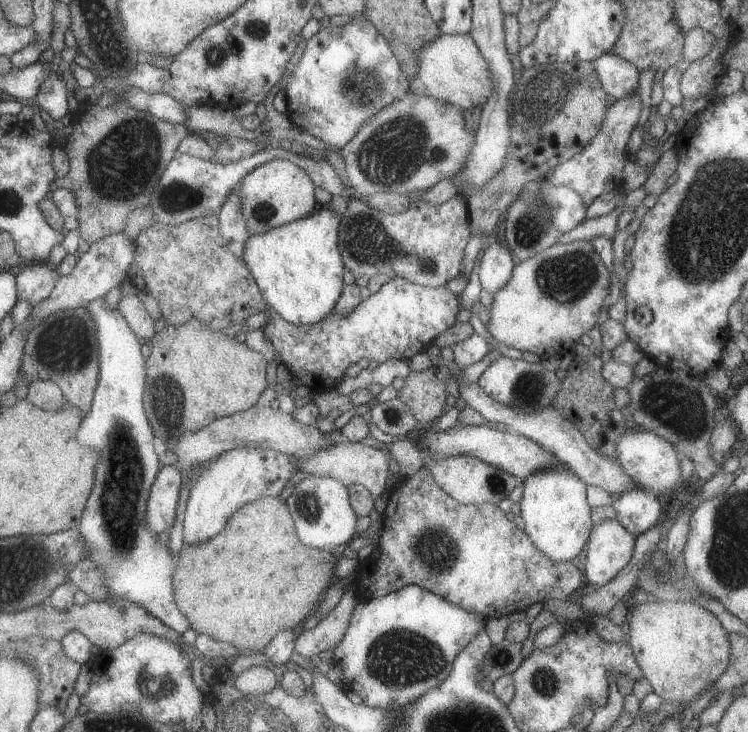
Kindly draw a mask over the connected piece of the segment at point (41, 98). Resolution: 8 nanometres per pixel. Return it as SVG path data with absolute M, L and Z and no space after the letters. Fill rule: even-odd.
M51 73L39 87L34 102L49 114L52 120L61 120L68 112L65 83L56 73Z

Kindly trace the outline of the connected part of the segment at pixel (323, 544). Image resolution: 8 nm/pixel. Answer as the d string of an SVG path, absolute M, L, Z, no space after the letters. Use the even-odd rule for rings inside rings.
M307 475L284 501L294 522L296 535L308 547L331 548L349 542L356 536L357 515L351 508L348 488L331 477Z

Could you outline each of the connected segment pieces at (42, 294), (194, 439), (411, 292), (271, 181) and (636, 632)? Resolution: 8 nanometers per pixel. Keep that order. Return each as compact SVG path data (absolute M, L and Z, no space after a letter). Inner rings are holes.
M24 263L14 271L17 300L25 300L32 307L51 294L58 274L47 263Z
M253 405L247 410L212 420L207 426L204 426L197 432L183 433L181 438L179 438L173 446L160 449L161 451L171 450L173 454L177 455L178 460L175 466L178 470L181 468L181 470L179 470L181 484L179 494L177 494L175 522L172 523L167 542L172 557L178 558L183 546L183 514L189 494L184 484L189 477L189 469L193 463L201 464L201 462L215 459L225 451L238 449L239 447L262 448L263 450L271 449L272 451L283 453L290 457L306 457L311 453L317 452L320 448L330 445L329 441L325 440L321 435L322 432L317 429L316 425L301 424L297 422L290 413L282 413L279 409L271 409L271 407L262 408L258 405Z
M395 277L346 315L331 311L309 326L291 324L267 306L267 322L261 330L279 354L280 365L315 396L335 388L349 364L361 358L378 364L387 359L409 361L414 354L425 351L441 332L453 326L461 309L459 302L459 296L444 286L424 287Z
M273 159L252 168L242 178L238 190L242 215L250 234L261 234L276 226L284 225L310 215L311 209L315 206L316 201L313 197L313 189L315 187L313 181L307 176L307 173L287 159Z
M691 600L641 603L630 607L628 644L634 659L641 669L643 678L651 685L653 692L665 702L678 702L681 707L694 701L712 687L718 676L727 668L730 657L728 632L719 619L706 608Z

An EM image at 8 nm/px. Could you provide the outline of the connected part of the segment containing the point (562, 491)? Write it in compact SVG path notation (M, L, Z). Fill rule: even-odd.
M551 465L535 471L523 480L520 516L524 520L524 531L531 542L554 563L573 561L585 546L591 526L589 512L591 507L586 501L586 484L567 466Z

